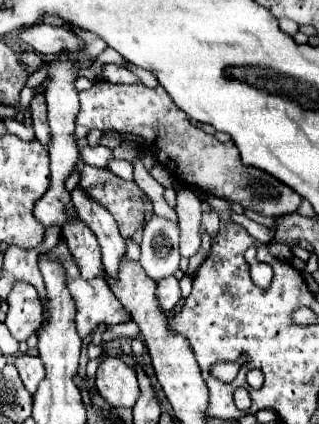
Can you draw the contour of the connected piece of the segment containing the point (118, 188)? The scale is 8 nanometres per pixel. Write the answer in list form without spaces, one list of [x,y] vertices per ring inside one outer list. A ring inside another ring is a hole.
[[[85,165],[83,171],[81,171],[81,181],[79,185],[93,197],[97,199],[101,205],[105,205],[109,209],[109,213],[115,217],[117,225],[119,225],[119,231],[121,231],[121,237],[123,239],[129,239],[137,229],[143,229],[145,223],[153,217],[153,205],[149,201],[149,197],[139,189],[137,183],[129,183],[129,181],[123,181],[121,177],[117,177],[109,167],[105,169],[99,169],[99,167],[93,167],[93,165]]]

